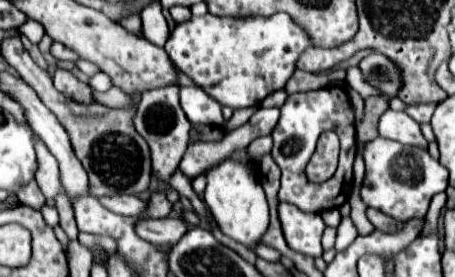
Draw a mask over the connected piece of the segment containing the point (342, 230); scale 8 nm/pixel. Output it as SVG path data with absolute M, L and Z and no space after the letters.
M345 216L337 228L337 240L335 240L335 250L345 250L353 240L357 238L357 228L351 222L349 216Z

